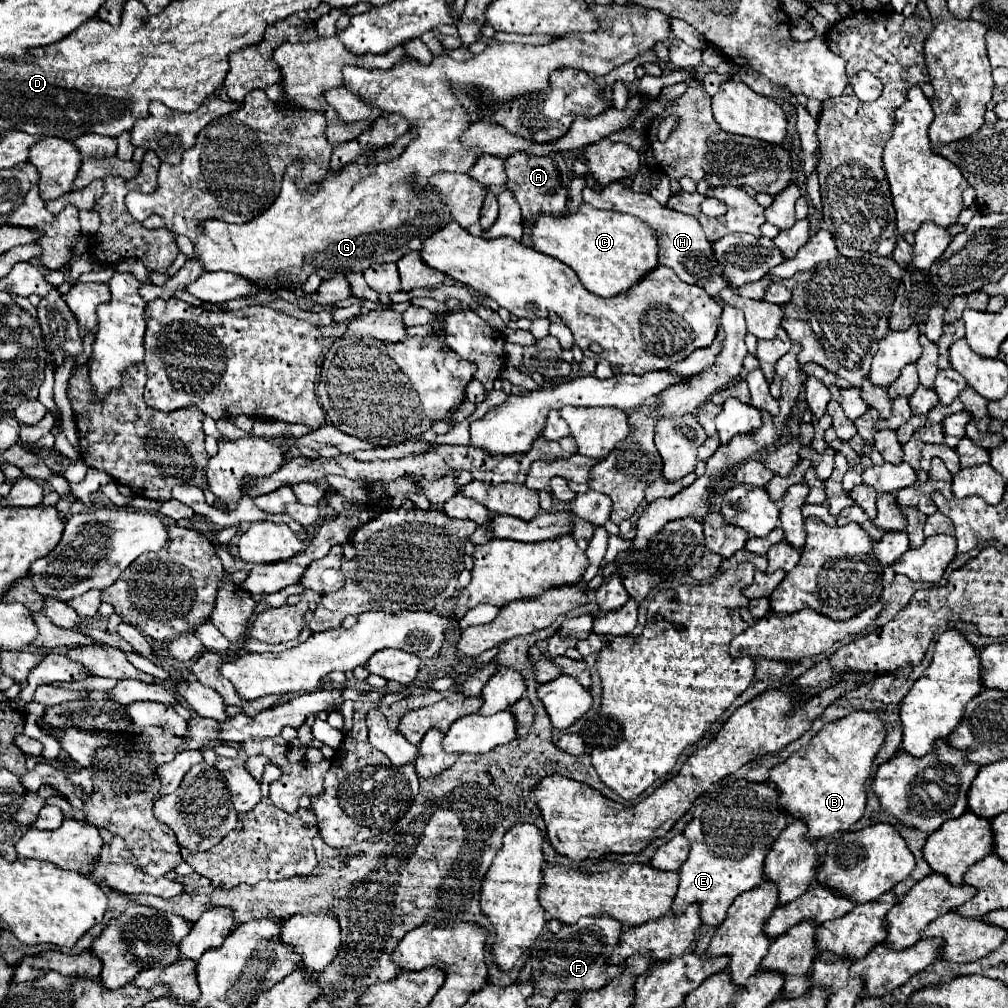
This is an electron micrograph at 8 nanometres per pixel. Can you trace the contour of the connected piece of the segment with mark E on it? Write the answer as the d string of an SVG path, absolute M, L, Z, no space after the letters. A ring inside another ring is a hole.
M746 779L714 783L694 807L694 819L684 827L684 837L690 843L690 855L680 867L680 885L672 903L672 913L682 915L690 903L700 905L700 919L704 925L718 927L726 919L726 909L744 891L758 887L764 881L762 865L776 841L778 833L790 823L790 817L778 805L778 791L768 783L750 783Z

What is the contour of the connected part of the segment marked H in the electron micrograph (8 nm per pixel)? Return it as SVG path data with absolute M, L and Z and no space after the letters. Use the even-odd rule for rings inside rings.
M618 181L606 185L602 193L596 193L590 187L584 187L582 195L584 195L584 203L588 203L592 207L604 207L604 209L630 213L630 215L642 219L644 223L648 223L652 229L656 229L658 231L658 245L660 245L660 253L658 253L660 265L674 269L674 273L682 281L702 287L712 299L716 299L716 303L720 303L720 291L724 287L730 287L730 283L726 283L726 277L722 275L722 269L718 267L718 261L714 259L712 241L706 239L702 225L692 215L684 215L684 213L678 213L674 209L668 209L668 207L660 205L652 195L636 193Z

